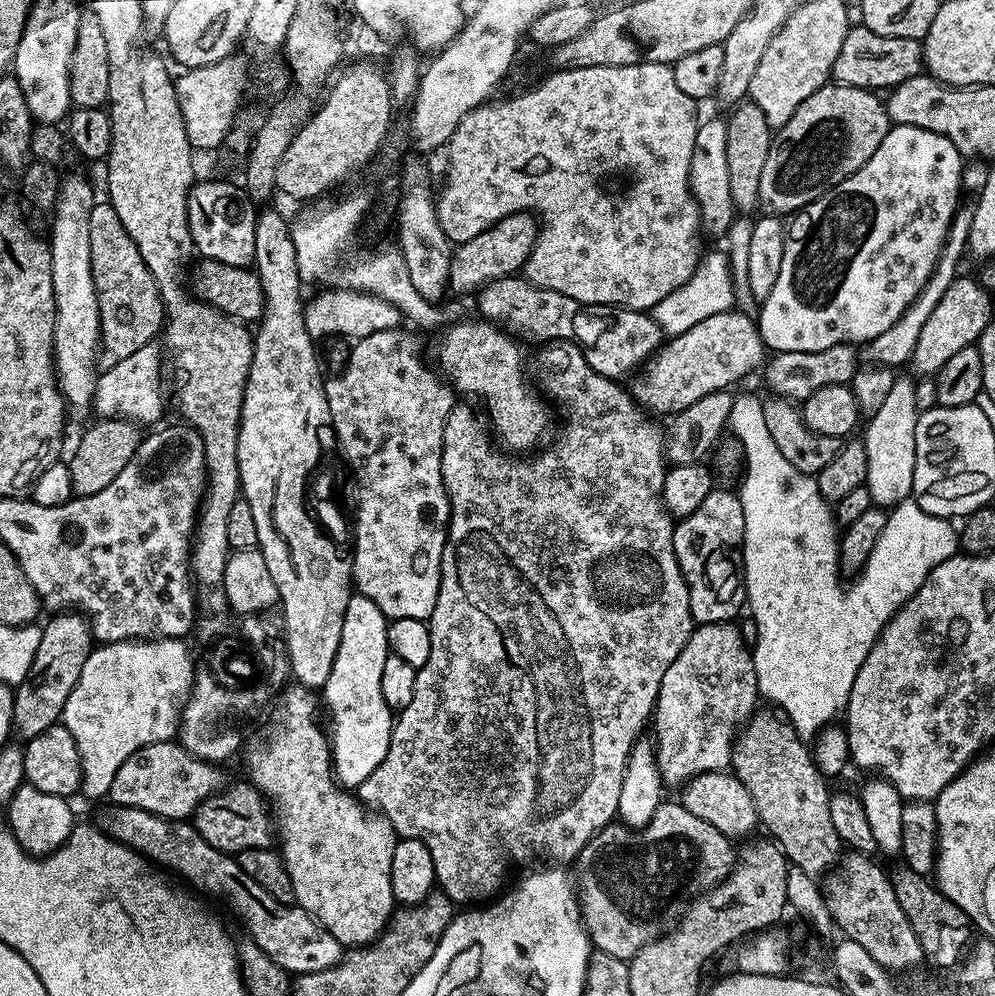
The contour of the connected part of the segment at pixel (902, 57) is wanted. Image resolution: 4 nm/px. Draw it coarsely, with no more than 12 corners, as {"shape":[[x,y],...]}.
{"shape":[[853,25],[835,83],[883,90],[921,75],[921,41]]}

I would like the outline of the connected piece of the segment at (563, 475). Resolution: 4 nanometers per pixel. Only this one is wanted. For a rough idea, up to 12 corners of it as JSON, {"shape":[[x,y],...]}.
{"shape":[[579,343],[453,403],[430,658],[359,799],[456,906],[617,819],[694,627]]}

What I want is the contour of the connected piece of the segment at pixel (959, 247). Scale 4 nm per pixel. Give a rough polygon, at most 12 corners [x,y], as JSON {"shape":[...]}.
{"shape":[[961,207],[914,302],[865,361],[893,370],[911,361],[918,334],[966,256],[972,208]]}

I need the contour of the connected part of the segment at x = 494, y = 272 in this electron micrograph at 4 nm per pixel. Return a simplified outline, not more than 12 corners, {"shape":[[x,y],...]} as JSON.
{"shape":[[515,212],[455,245],[454,293],[519,273],[538,220]]}

